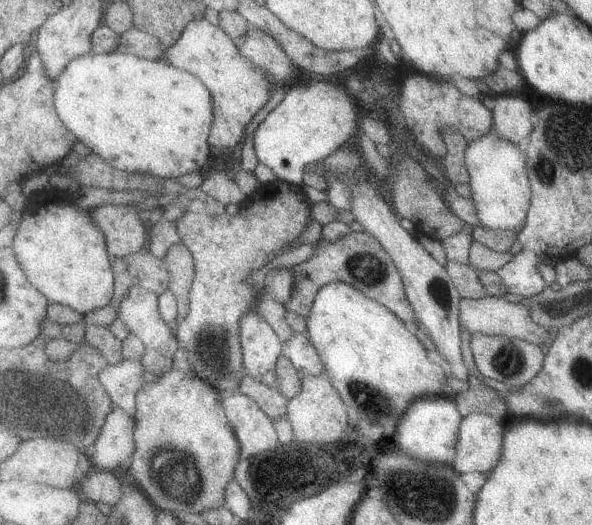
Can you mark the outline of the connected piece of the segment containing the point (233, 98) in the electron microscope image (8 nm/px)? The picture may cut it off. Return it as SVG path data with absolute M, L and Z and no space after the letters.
M192 21L182 33L180 41L166 51L166 61L182 67L194 75L198 75L216 99L216 123L212 129L210 143L218 149L234 149L246 135L248 123L256 117L256 113L270 101L274 81L268 77L264 69L252 63L240 49L240 43L222 29L212 25L210 21Z

